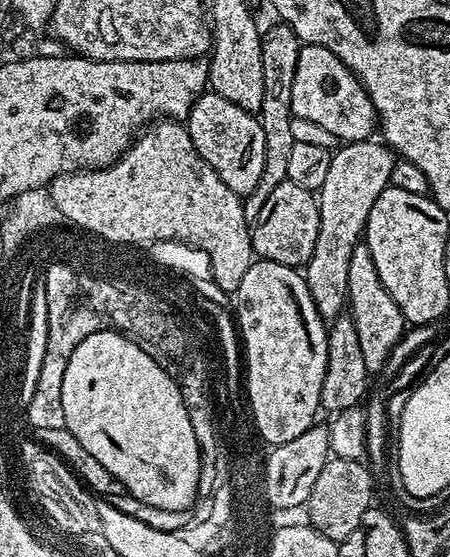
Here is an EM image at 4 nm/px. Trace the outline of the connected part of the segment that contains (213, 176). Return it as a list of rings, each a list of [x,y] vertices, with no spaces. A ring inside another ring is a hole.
[[[163,118],[152,123],[131,141],[130,148],[108,168],[89,168],[56,176],[49,185],[49,195],[58,200],[59,208],[63,208],[72,219],[88,228],[95,228],[104,236],[114,237],[118,246],[148,246],[159,240],[175,240],[205,250],[212,262],[213,284],[229,294],[237,292],[241,278],[253,261],[251,229],[245,218],[241,197],[225,186],[217,171],[194,148],[186,127],[177,120]]]

